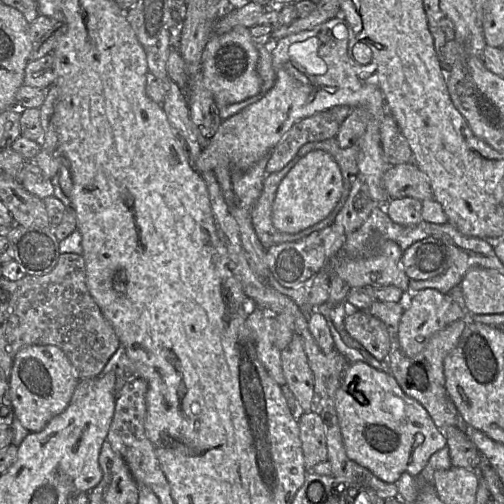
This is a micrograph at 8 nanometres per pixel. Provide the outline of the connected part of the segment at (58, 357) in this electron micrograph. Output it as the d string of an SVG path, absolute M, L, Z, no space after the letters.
M29 345L16 354L10 377L10 398L15 417L30 432L39 432L69 405L81 378L59 347Z

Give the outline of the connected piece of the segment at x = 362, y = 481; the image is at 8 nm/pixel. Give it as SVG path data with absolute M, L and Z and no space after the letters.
M329 397L319 415L325 425L327 459L331 464L332 475L344 479L351 487L370 488L383 500L397 497L396 483L380 480L368 469L348 458L336 413L335 397Z

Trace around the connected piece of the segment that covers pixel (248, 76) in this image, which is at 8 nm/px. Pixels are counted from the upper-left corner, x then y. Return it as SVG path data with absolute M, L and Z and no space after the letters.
M237 26L222 35L212 34L202 55L202 73L204 84L212 93L218 109L242 102L260 93L258 60L259 52L249 28Z

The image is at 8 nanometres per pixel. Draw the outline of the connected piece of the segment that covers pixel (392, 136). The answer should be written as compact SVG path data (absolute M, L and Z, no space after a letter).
M390 113L381 121L380 137L383 154L391 166L411 162L412 150Z

